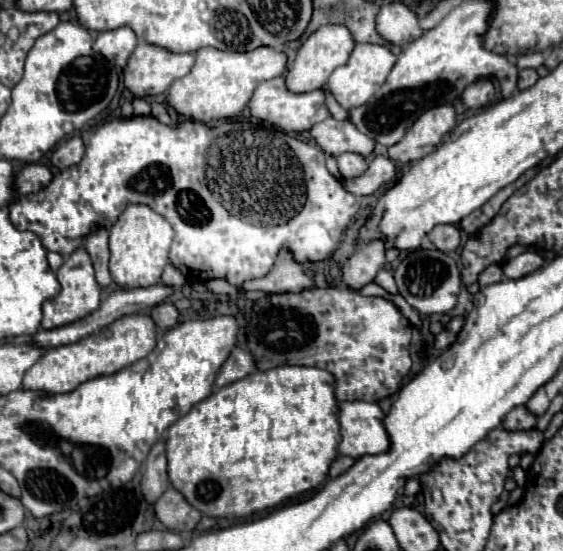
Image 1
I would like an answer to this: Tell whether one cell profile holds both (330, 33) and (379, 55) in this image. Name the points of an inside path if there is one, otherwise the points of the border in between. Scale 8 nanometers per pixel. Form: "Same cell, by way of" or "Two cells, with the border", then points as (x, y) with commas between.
Two cells, with the border (325, 88), (329, 76), (335, 71), (335, 68), (347, 64), (358, 43)

